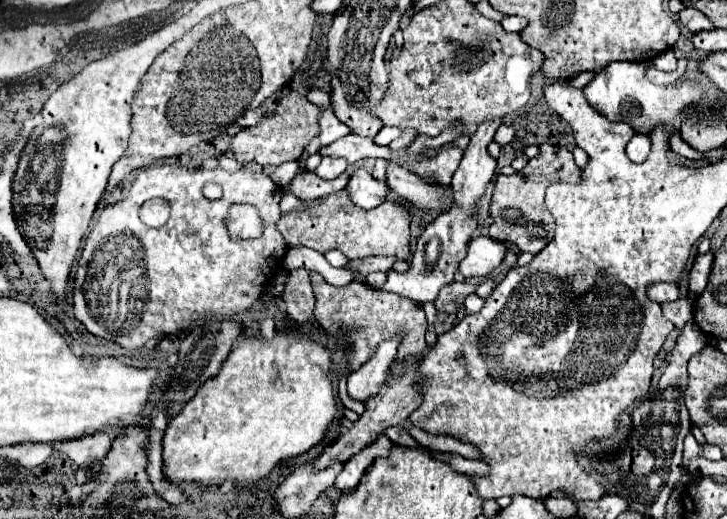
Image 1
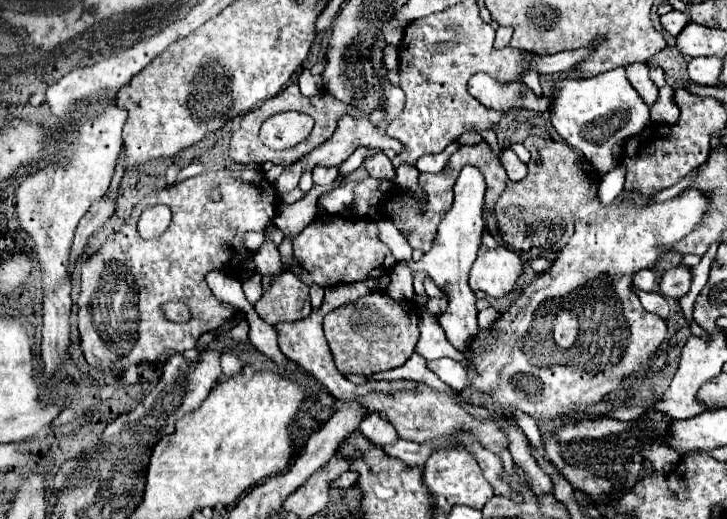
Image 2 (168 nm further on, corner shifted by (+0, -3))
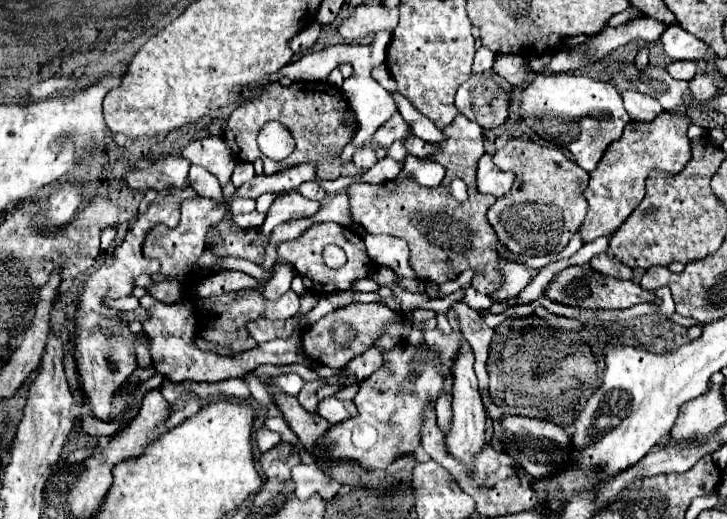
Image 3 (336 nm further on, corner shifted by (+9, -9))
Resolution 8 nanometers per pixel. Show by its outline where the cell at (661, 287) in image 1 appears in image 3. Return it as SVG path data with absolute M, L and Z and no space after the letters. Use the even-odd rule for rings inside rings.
M598 254L590 260L590 266L600 272L600 274L606 274L610 278L616 278L616 280L632 280L634 278L634 272L632 268L628 268L626 264L622 264L620 260L608 256L608 254Z

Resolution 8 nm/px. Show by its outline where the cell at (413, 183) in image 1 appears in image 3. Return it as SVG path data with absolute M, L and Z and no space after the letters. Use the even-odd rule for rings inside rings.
M358 148L356 154L354 154L354 158L352 158L352 162L354 162L360 170L370 170L378 160L376 160L374 150L370 150L370 148Z

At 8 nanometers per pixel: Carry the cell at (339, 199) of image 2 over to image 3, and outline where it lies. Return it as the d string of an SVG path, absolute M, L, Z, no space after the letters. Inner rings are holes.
M288 192L282 194L280 198L276 198L276 202L270 206L268 216L262 224L262 234L270 236L270 232L274 230L274 226L290 220L290 218L308 218L314 216L320 210L320 202L308 200L304 196L300 196L298 192Z

